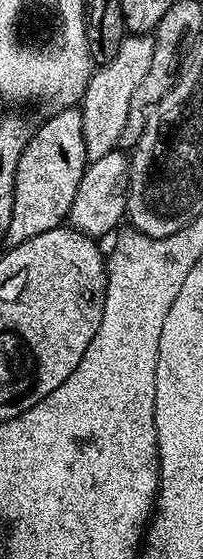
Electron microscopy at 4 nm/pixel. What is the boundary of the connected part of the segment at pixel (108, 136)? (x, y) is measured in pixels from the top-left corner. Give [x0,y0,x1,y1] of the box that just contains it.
[81,33,154,160]

